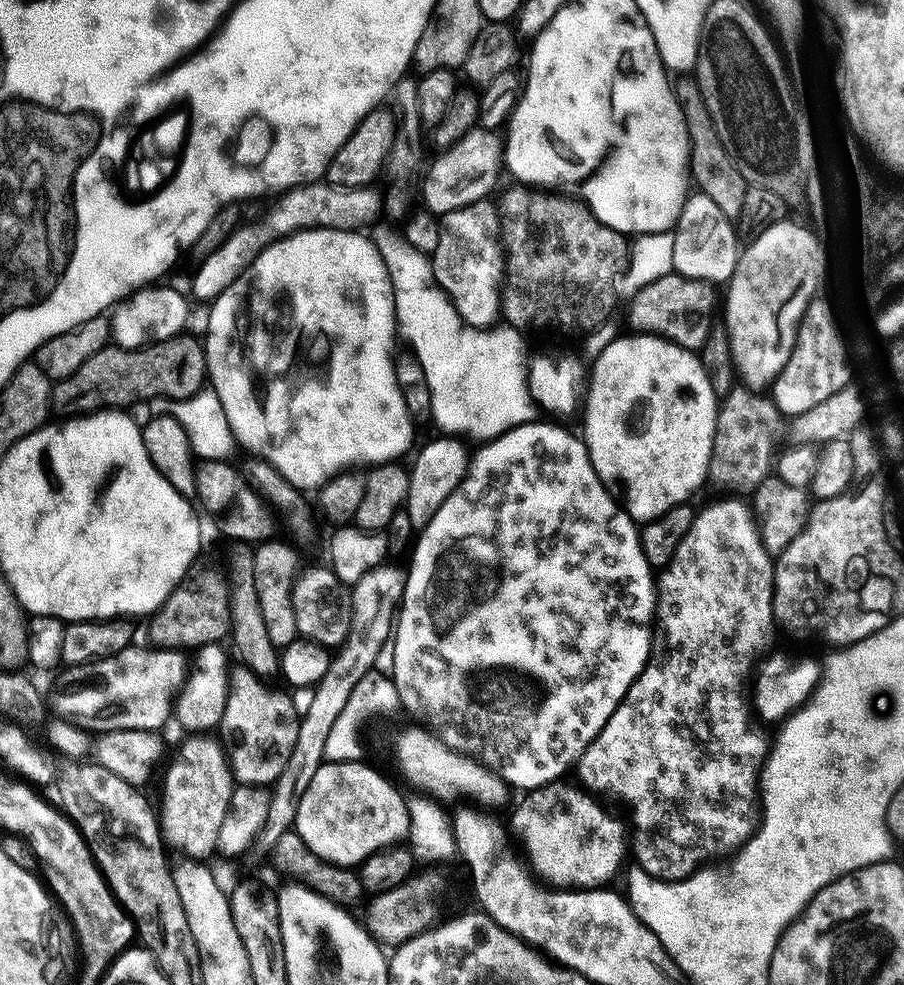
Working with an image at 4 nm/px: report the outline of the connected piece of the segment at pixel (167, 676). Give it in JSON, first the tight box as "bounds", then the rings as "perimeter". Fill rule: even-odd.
{"bounds":[55,646,186,734],"perimeter":[[[129,646],[116,656],[73,667],[72,685],[57,694],[55,711],[85,729],[93,728],[96,734],[122,730],[160,730],[171,716],[173,719],[178,693],[186,683],[185,653],[155,646],[136,647]]]}

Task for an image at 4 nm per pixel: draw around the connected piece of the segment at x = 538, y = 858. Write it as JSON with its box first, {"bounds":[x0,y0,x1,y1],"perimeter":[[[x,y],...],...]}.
{"bounds":[518,814,626,889],"perimeter":[[[578,814],[558,816],[528,816],[528,826],[518,833],[525,848],[532,855],[535,873],[552,886],[579,886],[581,889],[599,888],[615,878],[626,862],[610,862],[606,836],[590,836],[580,828]]]}

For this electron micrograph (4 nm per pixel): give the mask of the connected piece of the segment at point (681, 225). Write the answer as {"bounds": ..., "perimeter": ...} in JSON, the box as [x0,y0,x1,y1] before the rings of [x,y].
{"bounds":[672,190,742,286],"perimeter":[[[699,190],[693,191],[685,200],[672,232],[673,269],[681,276],[707,280],[713,286],[723,285],[732,277],[736,264],[740,261],[742,248],[741,245],[736,245],[736,236],[738,237],[738,234],[733,223],[718,210],[718,206],[714,206],[713,200],[706,198],[706,194],[702,194]]]}

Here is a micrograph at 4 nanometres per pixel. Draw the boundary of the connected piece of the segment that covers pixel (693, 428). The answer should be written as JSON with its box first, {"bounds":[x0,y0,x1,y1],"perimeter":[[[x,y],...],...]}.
{"bounds":[582,334,718,522],"perimeter":[[[624,334],[617,335],[615,340],[611,340],[604,348],[599,349],[596,361],[590,364],[590,381],[586,386],[586,399],[582,404],[584,412],[584,432],[582,439],[588,453],[590,462],[598,474],[600,481],[608,487],[608,491],[622,505],[628,517],[633,522],[647,522],[666,514],[674,506],[689,503],[692,495],[703,486],[704,480],[709,479],[708,467],[712,457],[712,443],[714,442],[714,430],[716,429],[716,414],[718,411],[718,397],[710,386],[710,378],[706,378],[706,370],[700,362],[700,357],[693,349],[683,348],[674,342],[664,340],[660,336],[650,336],[647,334]]]}

